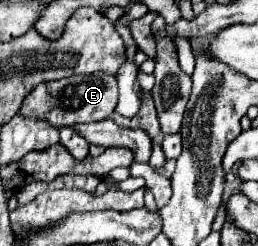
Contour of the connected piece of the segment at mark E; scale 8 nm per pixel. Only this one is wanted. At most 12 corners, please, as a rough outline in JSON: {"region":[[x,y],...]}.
{"region":[[117,77],[41,83],[19,113],[53,127],[111,117]]}

